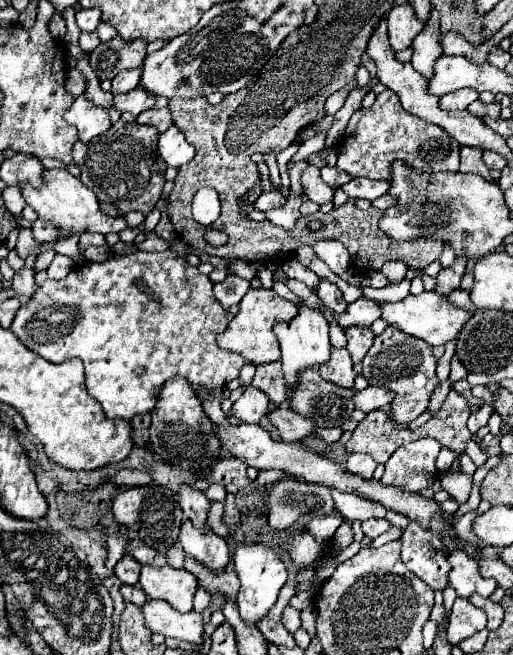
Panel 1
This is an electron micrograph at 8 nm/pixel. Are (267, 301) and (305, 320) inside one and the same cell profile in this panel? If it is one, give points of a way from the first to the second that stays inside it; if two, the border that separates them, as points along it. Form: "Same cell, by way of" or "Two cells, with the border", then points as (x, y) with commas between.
Two cells, with the border (280, 360), (280, 346), (273, 328), (276, 323), (288, 322), (296, 317), (299, 311), (297, 305)

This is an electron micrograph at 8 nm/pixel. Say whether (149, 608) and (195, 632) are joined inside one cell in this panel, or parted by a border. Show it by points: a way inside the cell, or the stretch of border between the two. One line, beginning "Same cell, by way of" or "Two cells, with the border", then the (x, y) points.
Same cell, by way of (172, 617)

